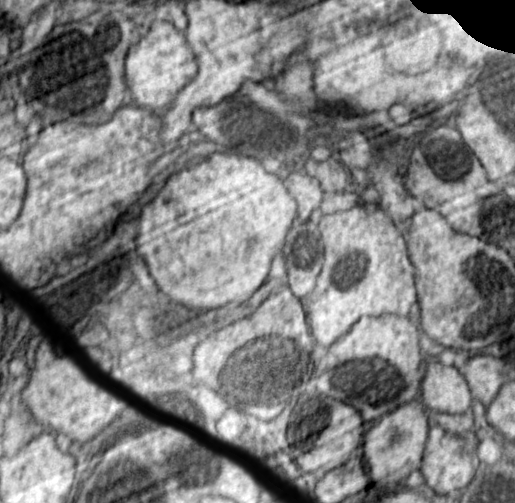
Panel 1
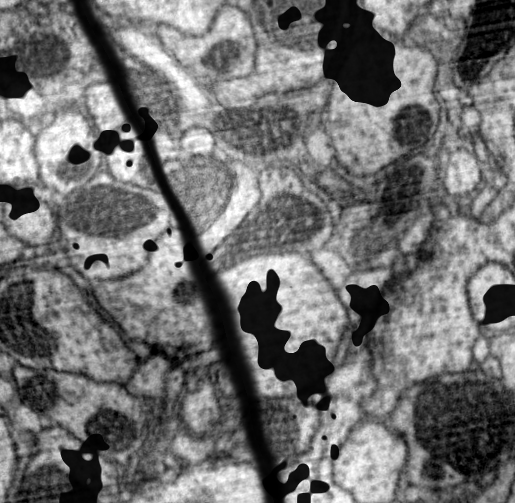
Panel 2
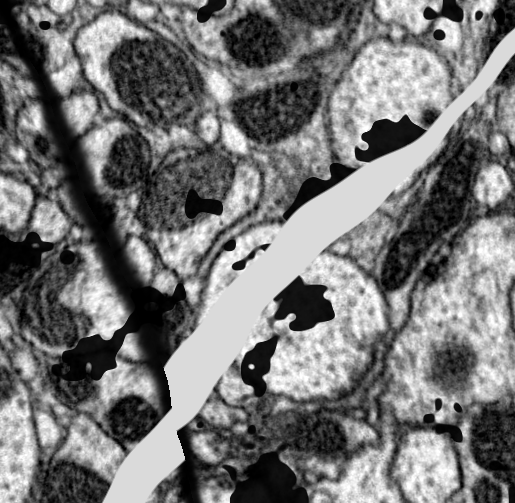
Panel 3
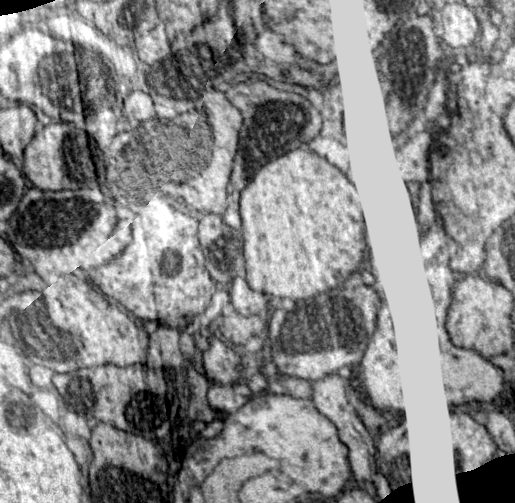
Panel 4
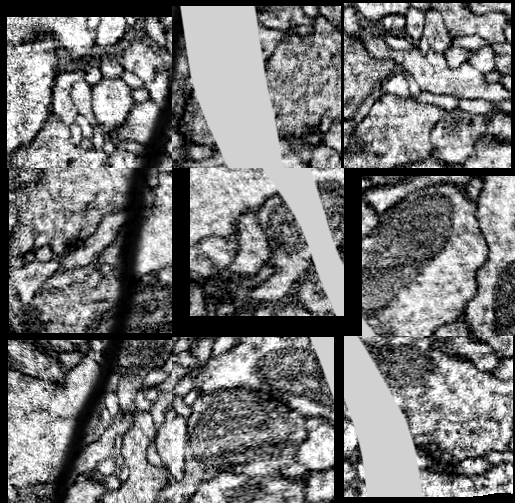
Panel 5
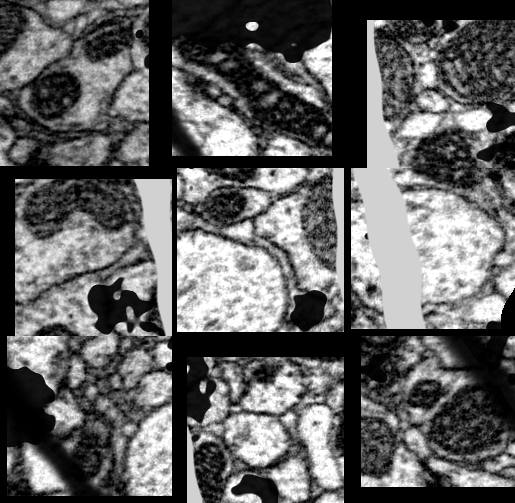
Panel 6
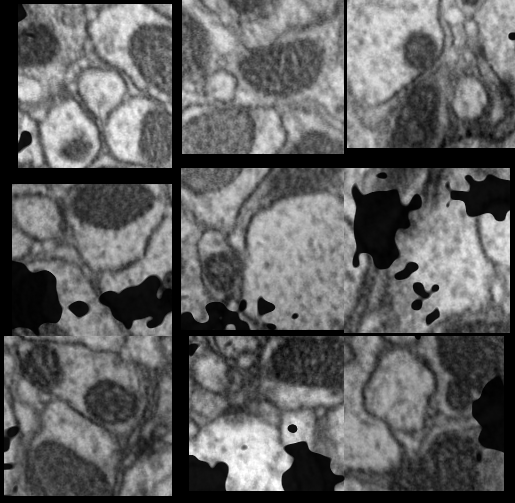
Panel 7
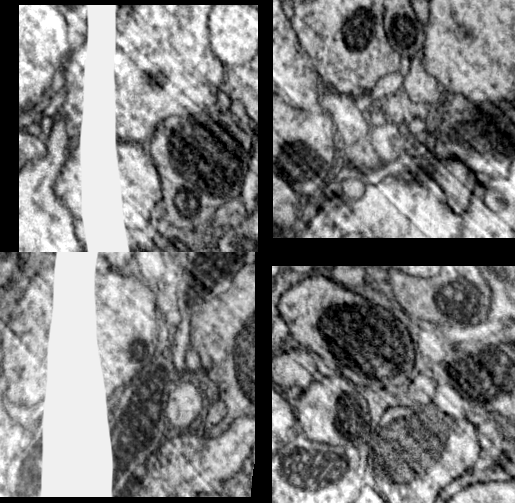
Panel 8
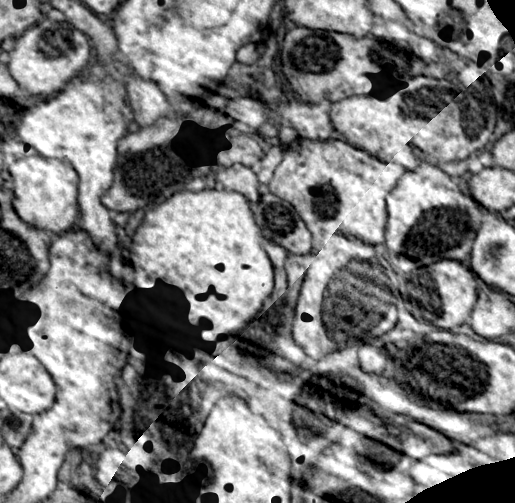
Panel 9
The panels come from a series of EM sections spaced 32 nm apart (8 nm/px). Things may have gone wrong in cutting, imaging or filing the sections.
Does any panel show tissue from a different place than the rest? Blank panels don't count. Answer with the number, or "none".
5

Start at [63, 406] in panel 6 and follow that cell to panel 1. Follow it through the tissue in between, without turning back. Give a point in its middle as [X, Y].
[295, 83]

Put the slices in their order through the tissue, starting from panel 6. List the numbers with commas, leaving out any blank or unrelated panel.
6, 3, 8, 1, 9, 7, 4, 2

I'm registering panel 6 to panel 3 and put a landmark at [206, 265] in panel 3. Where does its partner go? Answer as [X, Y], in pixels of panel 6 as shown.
[262, 242]

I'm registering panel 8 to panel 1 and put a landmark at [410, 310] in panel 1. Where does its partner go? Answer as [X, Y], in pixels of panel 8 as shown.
[292, 9]

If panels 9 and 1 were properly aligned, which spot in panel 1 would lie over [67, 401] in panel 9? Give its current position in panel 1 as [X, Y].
[14, 239]

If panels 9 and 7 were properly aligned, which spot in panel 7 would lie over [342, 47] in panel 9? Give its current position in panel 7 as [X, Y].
[83, 398]

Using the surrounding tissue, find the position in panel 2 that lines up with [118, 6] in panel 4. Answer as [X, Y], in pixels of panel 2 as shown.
[209, 45]

